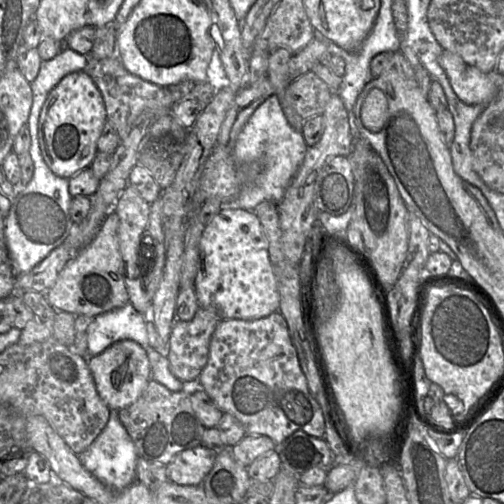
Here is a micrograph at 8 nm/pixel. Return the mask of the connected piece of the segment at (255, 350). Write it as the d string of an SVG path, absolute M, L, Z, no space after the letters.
M278 311L255 320L221 319L212 334L208 361L196 386L202 388L224 413L236 417L247 435L266 435L277 445L296 431L324 438L322 409L309 391L287 322Z

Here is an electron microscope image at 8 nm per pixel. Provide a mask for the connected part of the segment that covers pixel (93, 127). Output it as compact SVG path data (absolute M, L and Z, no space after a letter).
M85 71L63 77L48 94L38 121L39 146L50 170L59 177L69 179L90 167L106 121L104 99L92 78Z

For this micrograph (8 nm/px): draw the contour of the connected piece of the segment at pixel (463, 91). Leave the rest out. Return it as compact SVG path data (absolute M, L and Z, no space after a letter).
M443 50L439 63L454 92L467 105L487 105L495 98L503 81L503 74L496 70L484 73L448 50Z

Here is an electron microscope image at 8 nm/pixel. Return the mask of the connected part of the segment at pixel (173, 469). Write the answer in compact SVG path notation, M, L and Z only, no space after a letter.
M203 445L179 452L166 465L168 480L180 485L201 486L213 468L215 455Z

